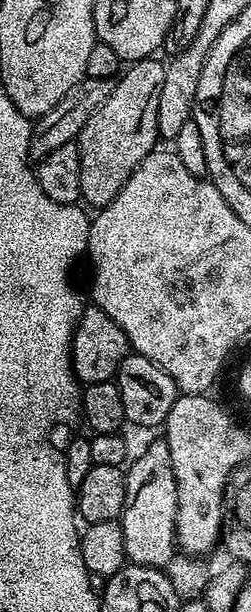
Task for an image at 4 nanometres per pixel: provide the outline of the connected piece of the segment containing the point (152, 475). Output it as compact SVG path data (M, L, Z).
M166 439L155 440L139 457L130 461L126 469L125 506L119 516L119 525L125 540L125 554L132 564L144 564L147 568L166 569L167 563L177 556L175 543L175 518L177 516L177 482L173 474L173 458Z

